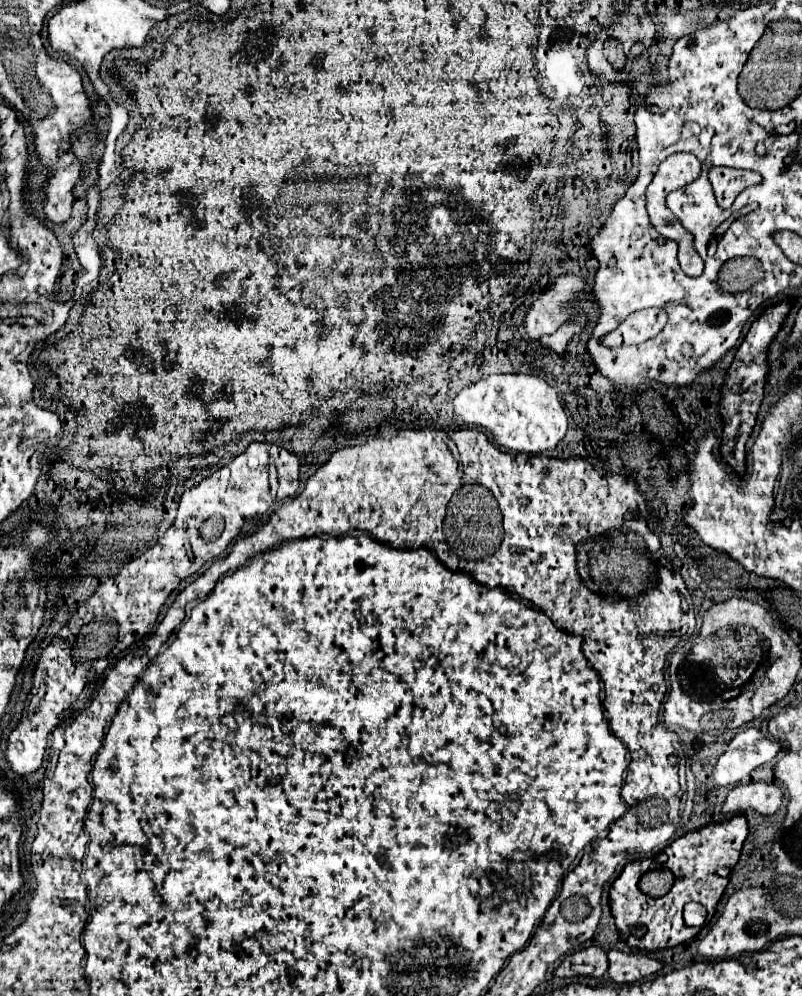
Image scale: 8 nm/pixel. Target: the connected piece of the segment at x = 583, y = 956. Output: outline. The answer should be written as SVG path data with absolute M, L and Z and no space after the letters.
M590 946L590 948L584 948L584 950L578 950L578 952L570 954L566 958L566 962L560 964L560 968L556 970L556 974L558 976L568 976L568 972L564 968L568 968L572 962L592 964L596 968L596 976L602 976L608 970L608 956L606 956L606 952L602 948L596 948L596 946Z

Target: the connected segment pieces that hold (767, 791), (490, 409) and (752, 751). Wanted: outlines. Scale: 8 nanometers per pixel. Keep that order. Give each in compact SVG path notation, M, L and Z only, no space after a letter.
M746 782L736 786L726 802L722 812L724 814L740 814L746 808L754 808L758 814L774 814L784 800L784 792L776 784L768 782Z
M528 374L488 376L486 380L464 388L454 400L454 412L464 424L490 432L500 446L526 454L552 450L564 438L568 428L556 390L542 378Z
M756 728L738 732L734 740L728 744L728 750L716 762L712 776L714 784L728 786L750 778L750 774L756 768L770 762L780 750L780 742L764 736Z

